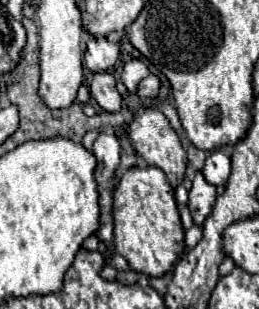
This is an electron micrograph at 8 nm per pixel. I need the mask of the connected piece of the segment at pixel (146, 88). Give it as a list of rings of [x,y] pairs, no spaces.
[[[148,74],[148,76],[140,82],[140,86],[138,86],[138,96],[140,96],[140,98],[156,98],[156,96],[158,96],[158,90],[160,90],[160,80],[158,80],[158,76]]]

